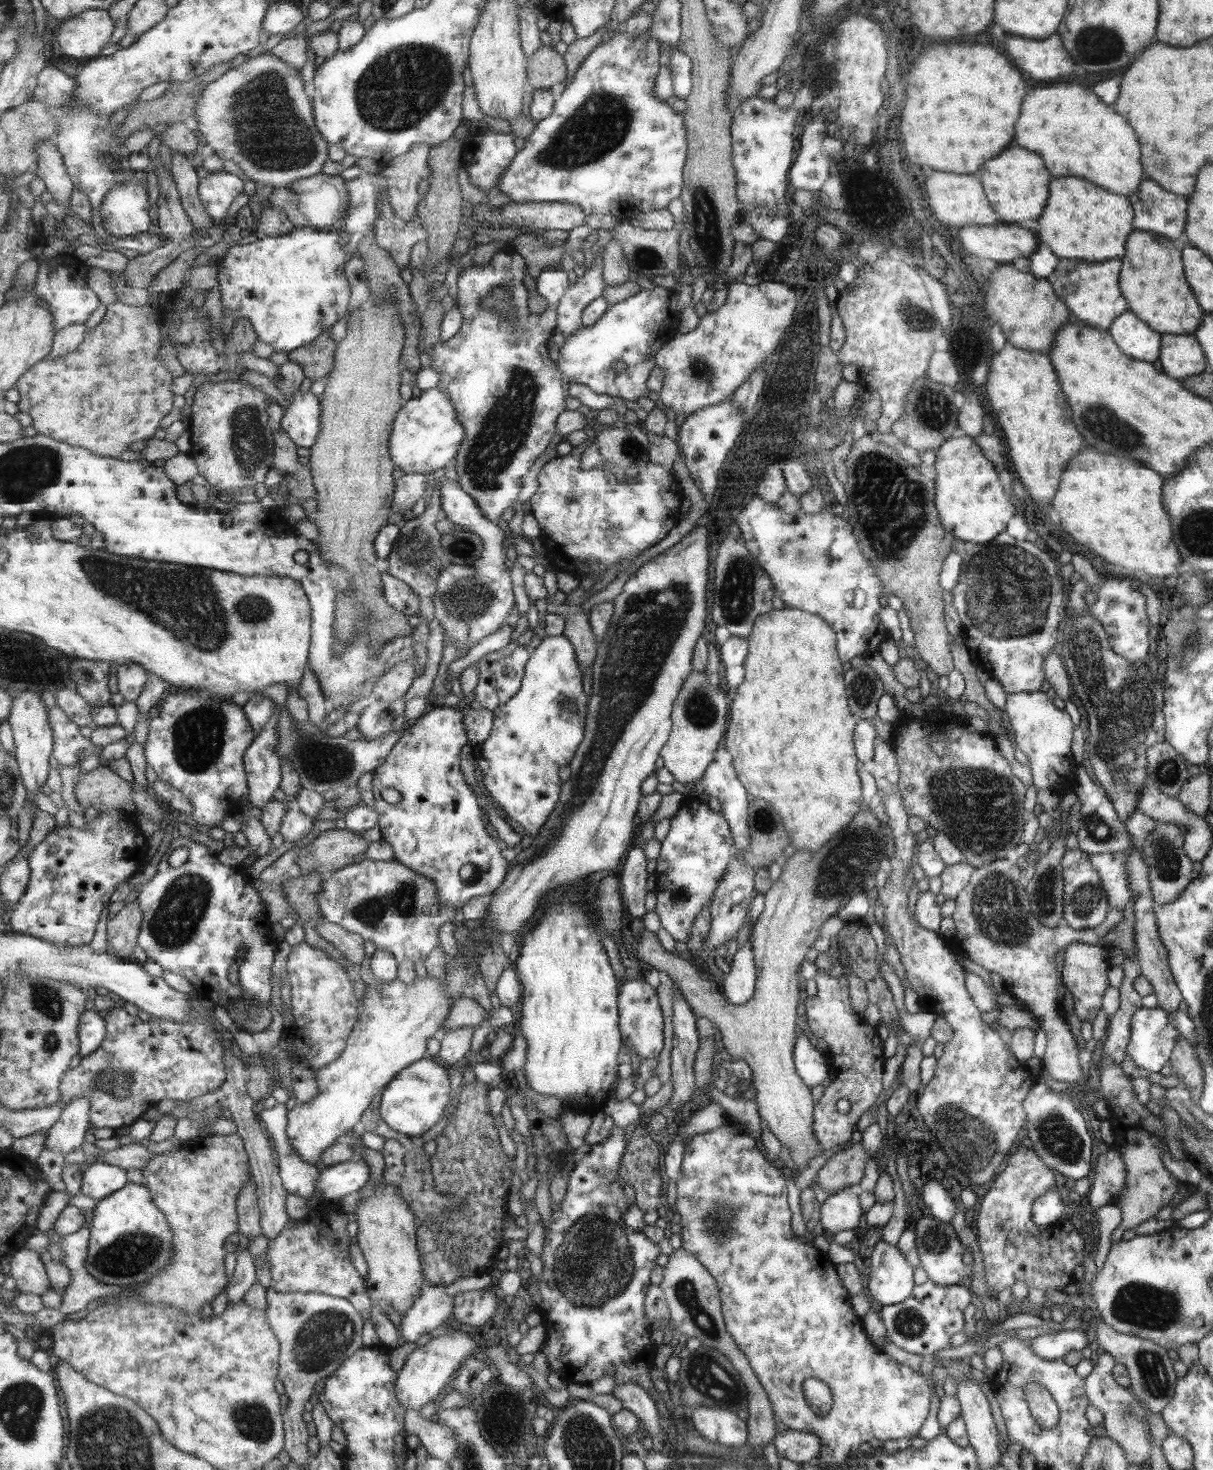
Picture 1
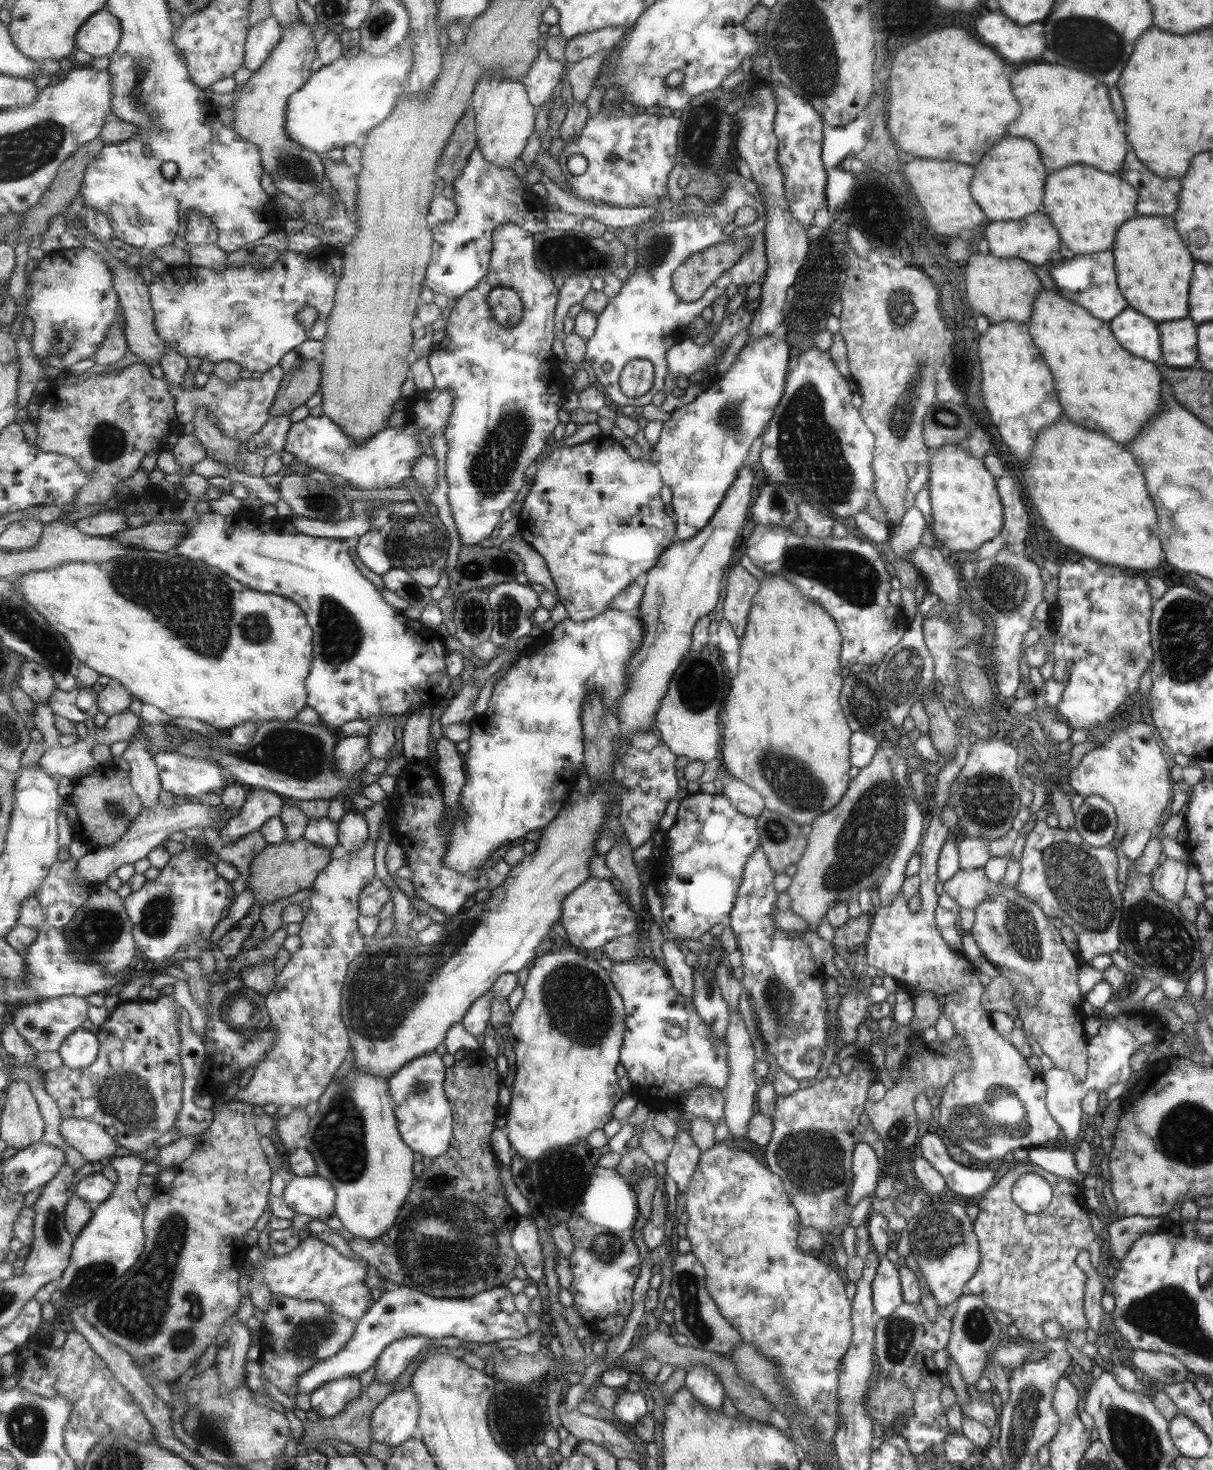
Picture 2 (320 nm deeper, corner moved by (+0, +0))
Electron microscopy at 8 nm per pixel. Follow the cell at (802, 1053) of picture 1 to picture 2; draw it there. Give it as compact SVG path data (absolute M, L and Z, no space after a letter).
M761 847L756 848L744 864L741 887L737 892L728 926L741 953L741 984L747 994L755 1028L783 1074L793 1080L814 1078L823 1060L825 1048L825 1016L823 974L811 960L811 952L795 931L775 928L771 915L775 912L773 870Z

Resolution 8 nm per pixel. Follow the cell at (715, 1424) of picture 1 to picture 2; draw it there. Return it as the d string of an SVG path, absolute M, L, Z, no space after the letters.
M697 1363L688 1369L684 1377L684 1387L690 1389L691 1396L699 1400L707 1412L719 1412L724 1398L724 1388L717 1375L709 1367Z

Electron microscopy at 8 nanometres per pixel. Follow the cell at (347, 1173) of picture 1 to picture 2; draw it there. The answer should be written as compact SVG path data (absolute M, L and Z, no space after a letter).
M291 1176L283 1192L284 1202L297 1216L306 1214L327 1224L339 1234L346 1234L337 1216L338 1192L331 1181L322 1176Z

